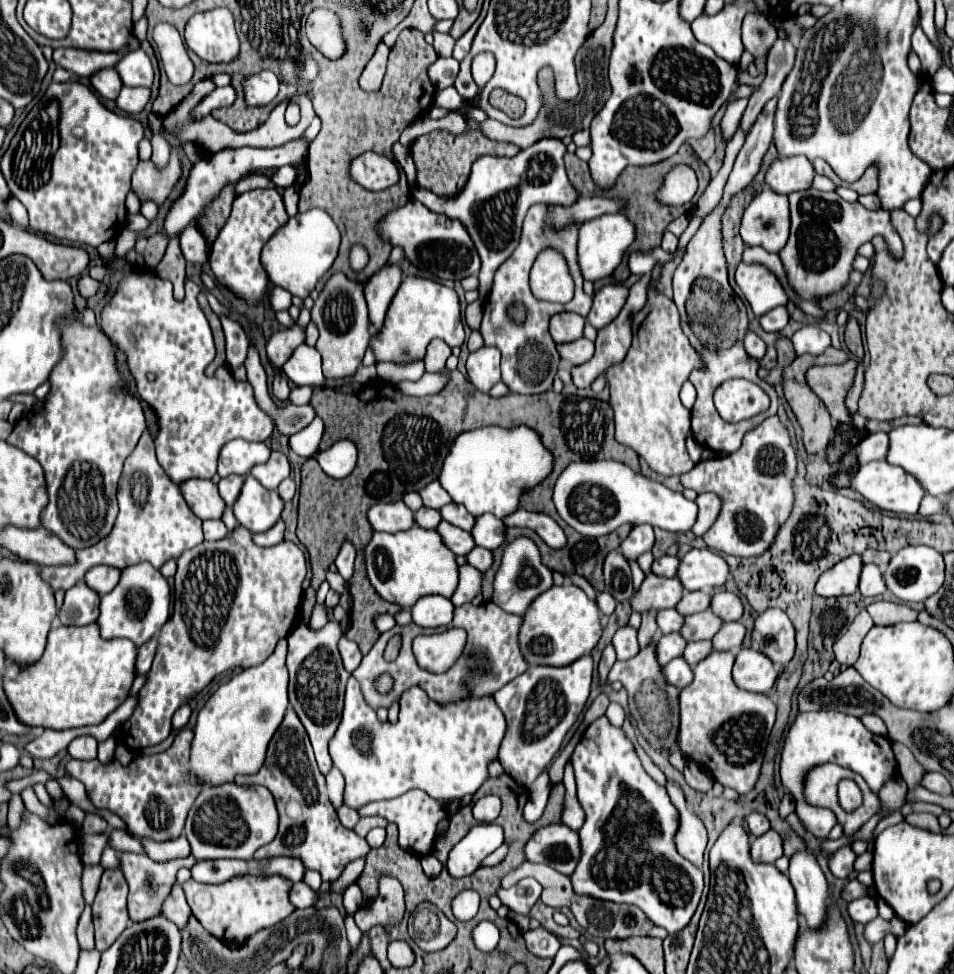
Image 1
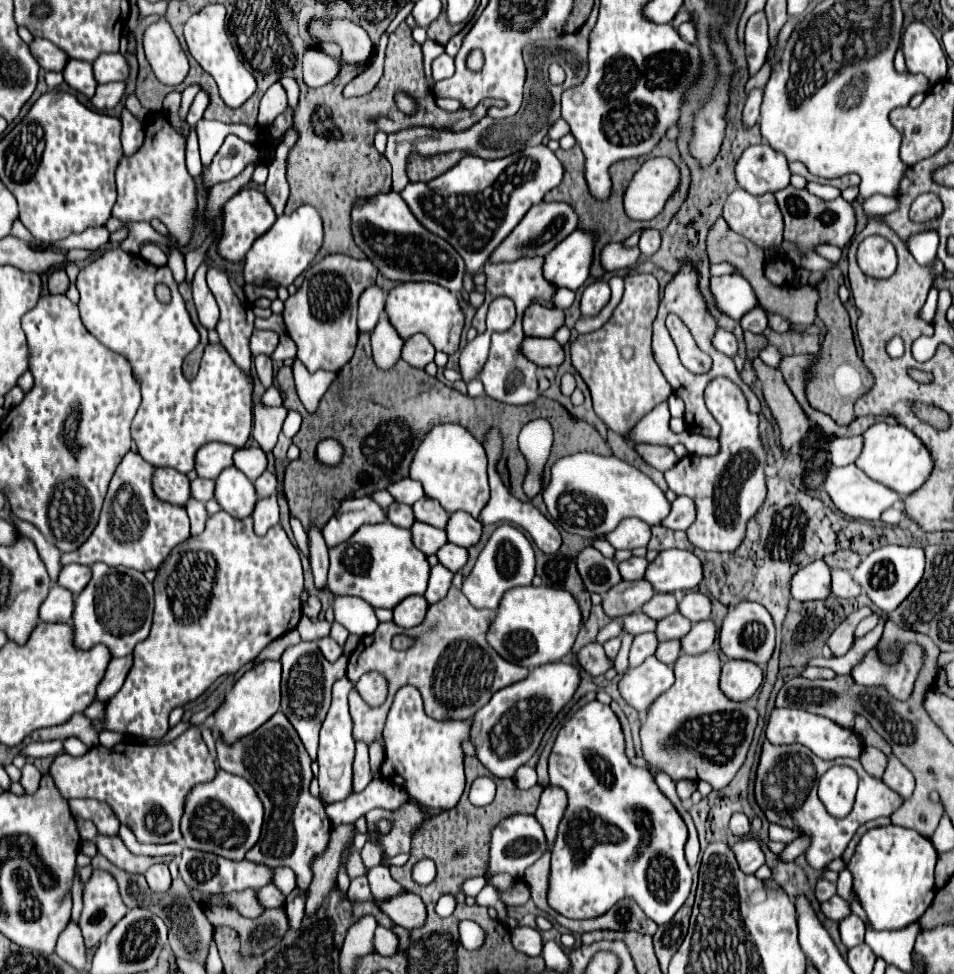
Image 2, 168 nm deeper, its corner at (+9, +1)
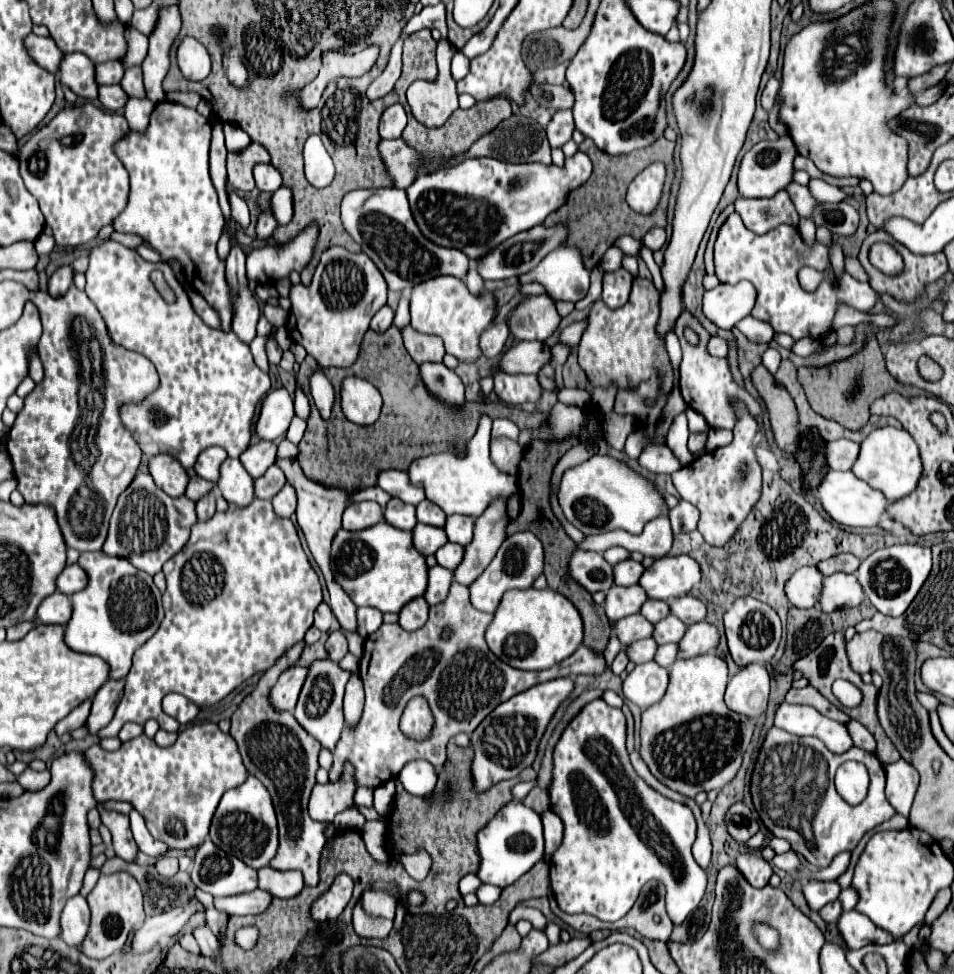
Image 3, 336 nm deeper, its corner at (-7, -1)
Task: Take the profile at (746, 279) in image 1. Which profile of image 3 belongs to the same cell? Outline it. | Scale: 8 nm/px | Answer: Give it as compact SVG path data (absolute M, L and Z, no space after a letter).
M738 282L736 286L720 284L702 298L704 316L718 328L730 330L736 322L746 318L756 302L756 292L750 282Z

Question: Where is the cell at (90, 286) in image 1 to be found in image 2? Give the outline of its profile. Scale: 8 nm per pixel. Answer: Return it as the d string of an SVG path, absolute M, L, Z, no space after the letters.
M62 268L54 270L52 276L48 278L48 290L50 290L50 294L66 294L68 288L70 288L70 280L68 280L66 272Z

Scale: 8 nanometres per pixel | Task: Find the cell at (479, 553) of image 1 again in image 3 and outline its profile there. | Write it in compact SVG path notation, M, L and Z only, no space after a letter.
M444 544L444 546L440 546L440 550L436 550L434 556L442 568L454 570L460 564L460 558L464 556L464 548L456 546L456 544Z

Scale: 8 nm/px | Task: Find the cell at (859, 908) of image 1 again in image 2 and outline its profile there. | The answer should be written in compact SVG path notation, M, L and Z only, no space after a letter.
M832 896L828 902L824 902L822 904L822 912L826 914L826 918L836 920L836 922L840 922L842 916L850 916L852 914L850 904L842 896Z

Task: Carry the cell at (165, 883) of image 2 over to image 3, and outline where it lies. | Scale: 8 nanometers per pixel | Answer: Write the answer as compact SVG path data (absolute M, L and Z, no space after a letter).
M160 856L160 858L156 860L154 868L158 870L158 874L170 878L170 876L174 876L174 874L178 872L178 860L176 860L174 856Z

